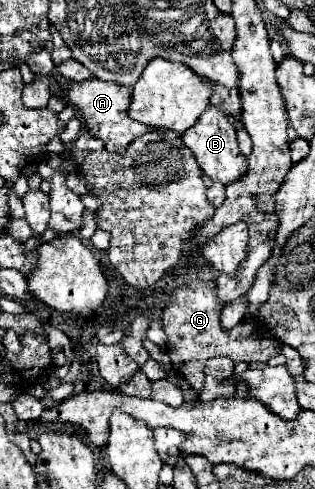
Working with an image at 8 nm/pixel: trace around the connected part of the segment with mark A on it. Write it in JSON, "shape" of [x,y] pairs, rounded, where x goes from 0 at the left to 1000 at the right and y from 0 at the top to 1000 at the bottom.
{"shape":[[[283,162],[257,170],[219,166],[213,178],[200,182],[200,202],[257,231],[270,264],[295,280],[321,284],[346,309],[397,309],[397,297],[410,297],[410,288],[448,280],[460,268],[479,268],[479,260],[448,256],[403,239],[397,215],[410,215],[410,182],[390,174],[321,162]]]}

